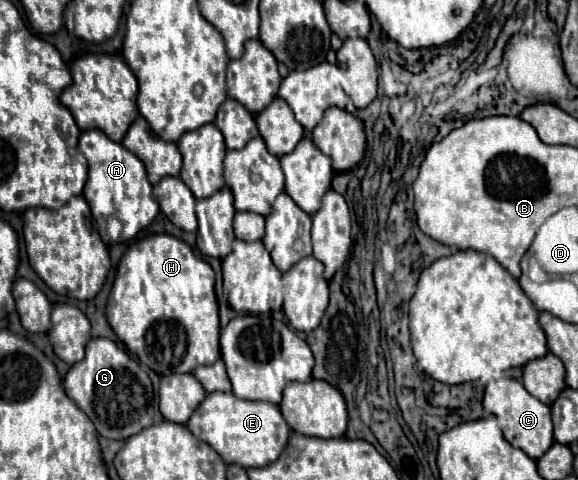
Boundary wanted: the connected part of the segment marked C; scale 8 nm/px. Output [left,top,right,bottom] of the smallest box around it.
[483,376,553,460]

